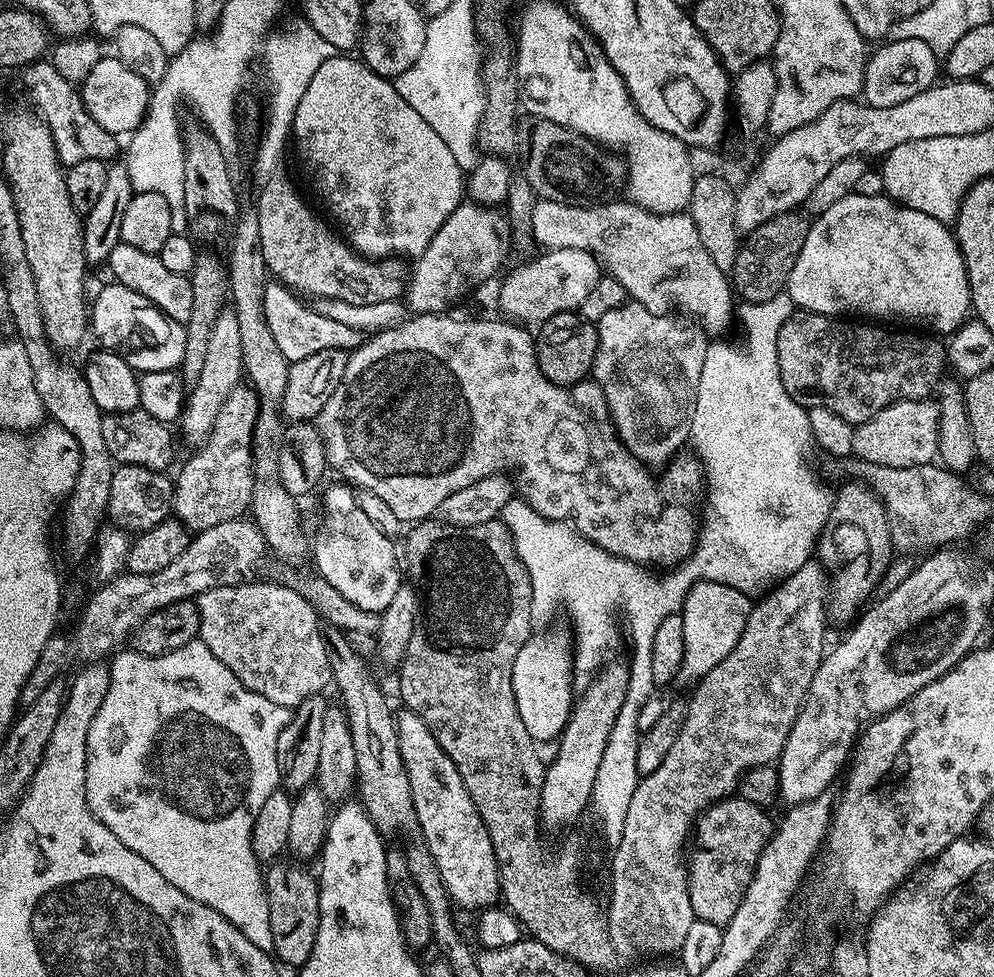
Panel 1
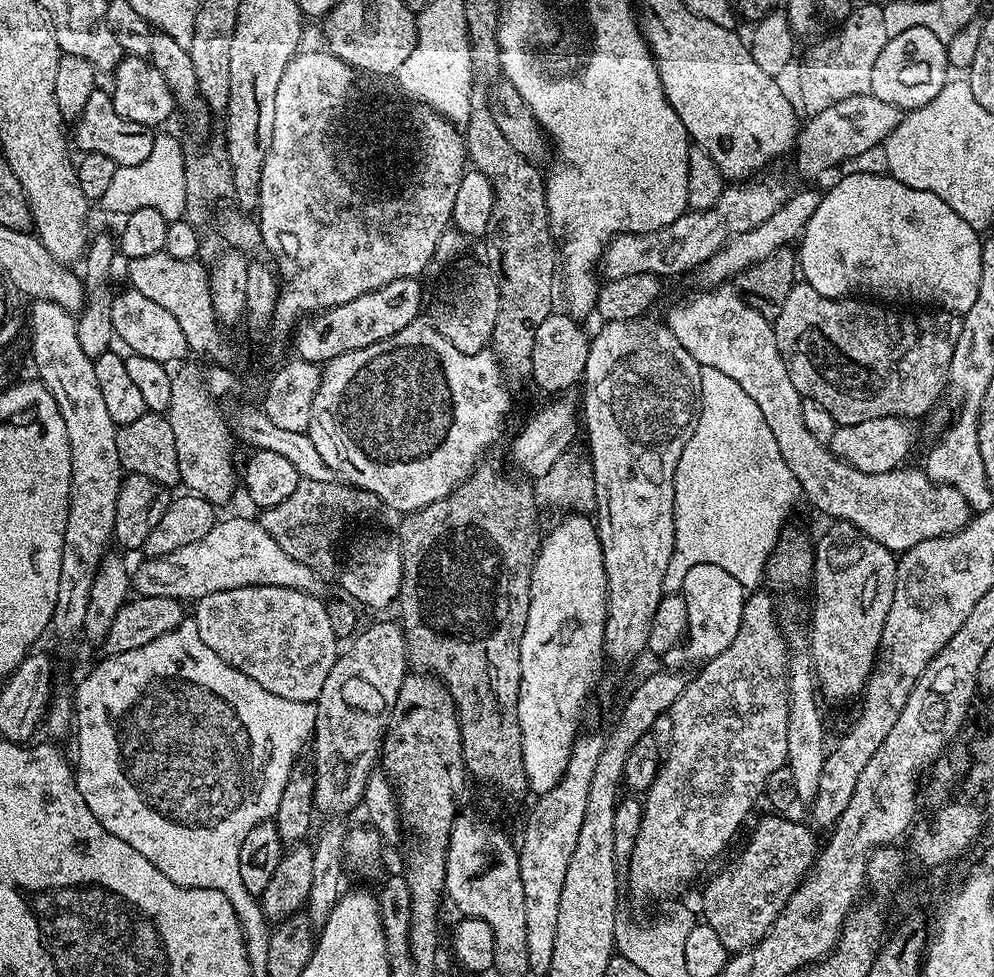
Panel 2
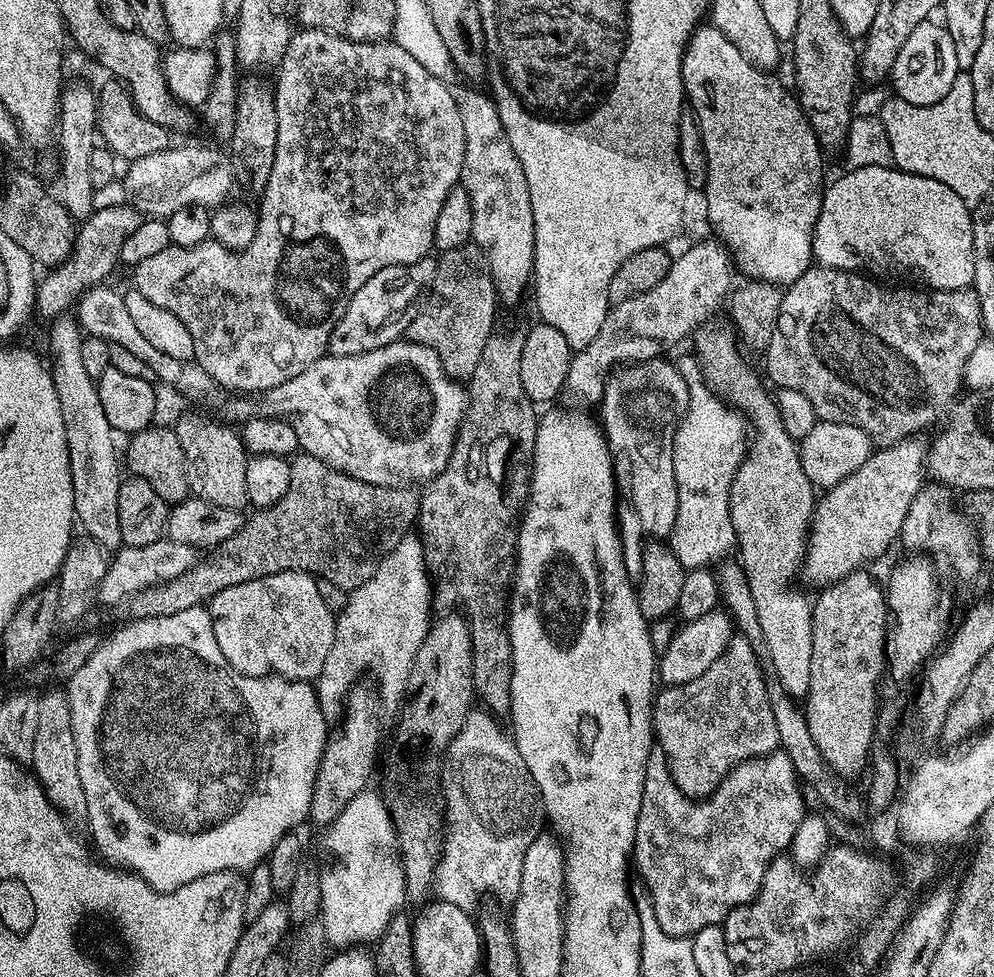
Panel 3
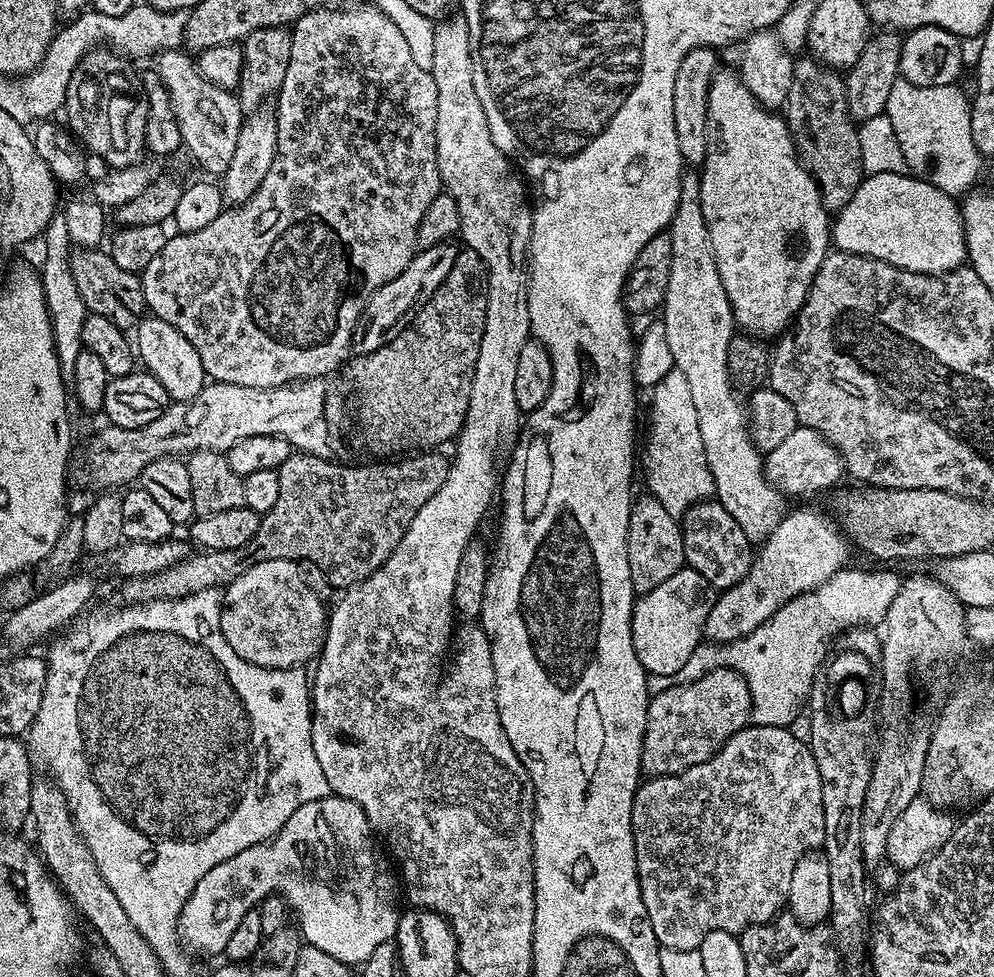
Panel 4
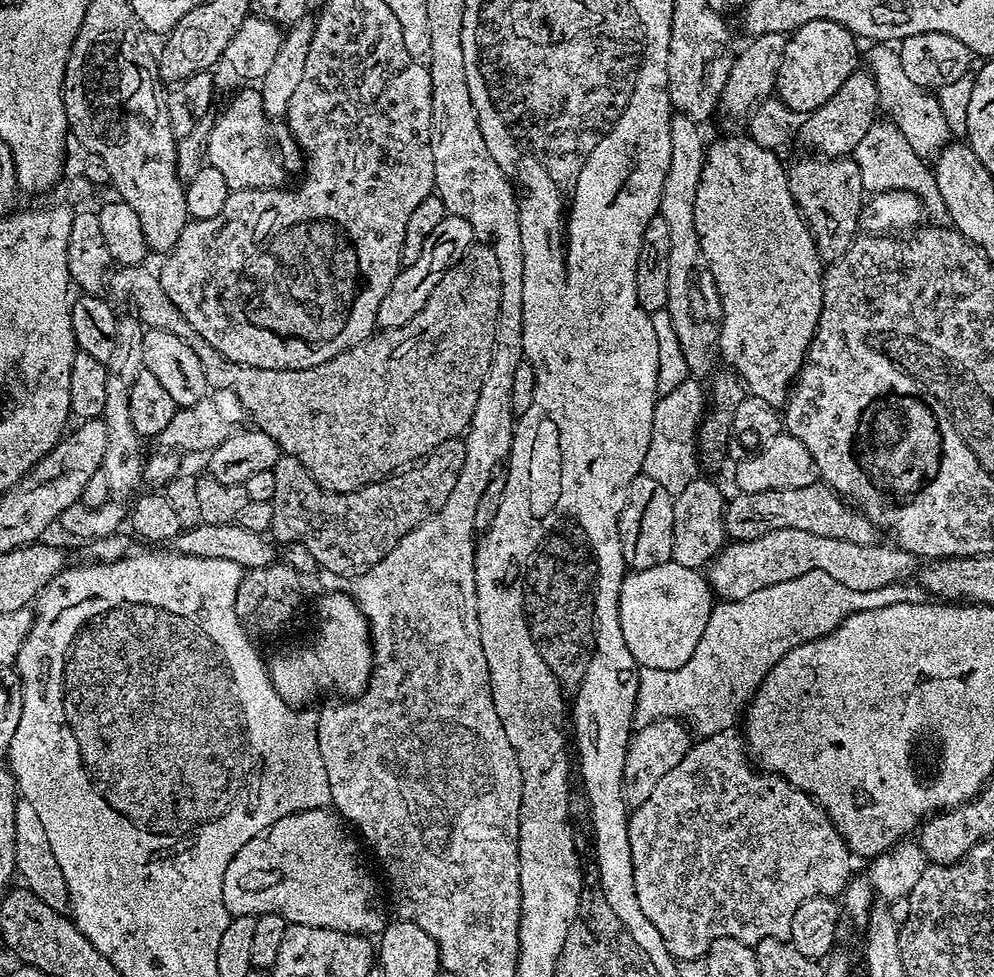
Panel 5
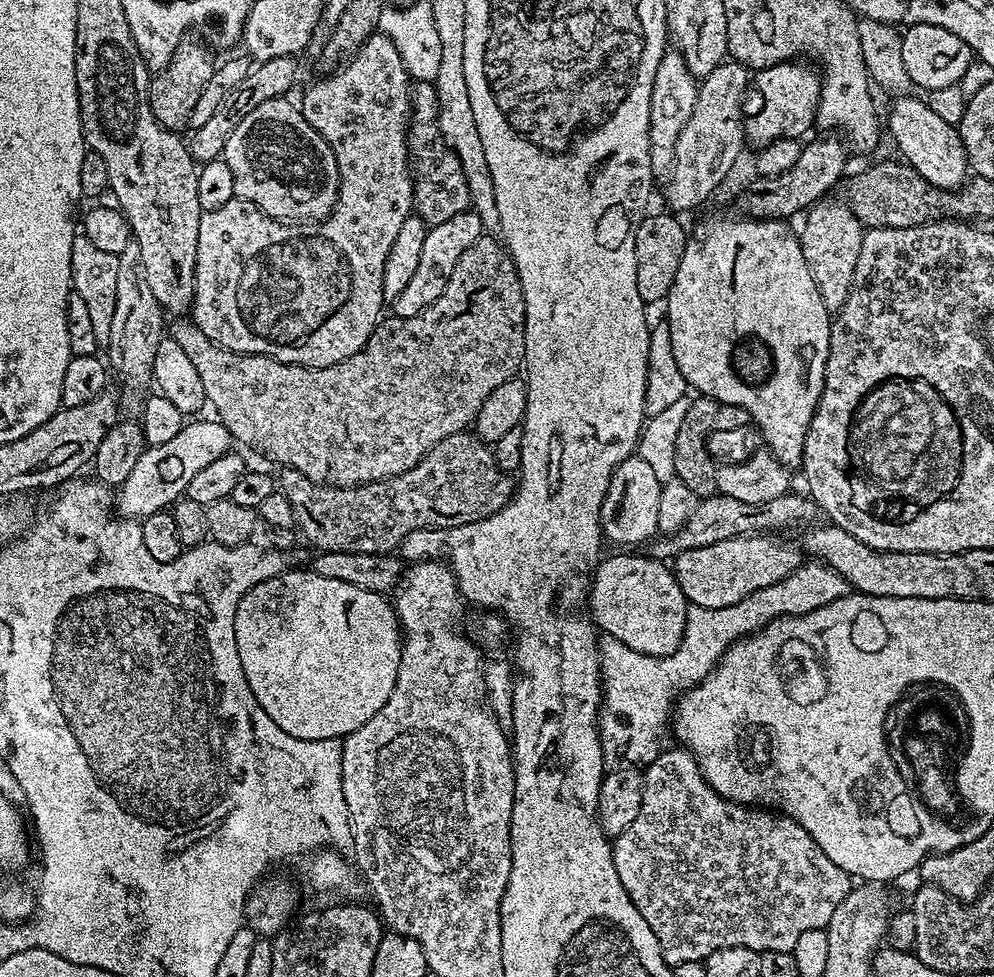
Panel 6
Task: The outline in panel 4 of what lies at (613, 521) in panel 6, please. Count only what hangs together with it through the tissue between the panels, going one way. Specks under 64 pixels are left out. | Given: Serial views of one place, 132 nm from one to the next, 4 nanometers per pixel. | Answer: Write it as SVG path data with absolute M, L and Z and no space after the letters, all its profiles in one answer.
M651 494L637 495L632 502L632 509L630 510L630 526L628 527L628 561L630 562L630 582L632 583L632 591L636 594L643 594L654 590L654 586L661 585L666 582L666 578L671 578L673 574L678 574L678 570L685 567L684 563L684 543L682 542L682 524L677 517L670 514L670 510L666 510L666 506L662 506L662 502L658 502L658 498Z

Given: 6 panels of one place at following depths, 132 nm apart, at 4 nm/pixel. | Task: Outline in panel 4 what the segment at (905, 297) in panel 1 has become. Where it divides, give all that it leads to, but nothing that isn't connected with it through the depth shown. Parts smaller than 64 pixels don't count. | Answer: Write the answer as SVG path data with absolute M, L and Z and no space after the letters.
M874 173L865 175L854 198L846 202L843 210L835 213L834 223L830 228L830 240L841 252L869 256L910 270L918 274L941 276L944 272L953 272L967 261L968 247L964 237L964 218L960 215L960 204L950 194L930 186L930 182L918 179L917 176L902 173Z

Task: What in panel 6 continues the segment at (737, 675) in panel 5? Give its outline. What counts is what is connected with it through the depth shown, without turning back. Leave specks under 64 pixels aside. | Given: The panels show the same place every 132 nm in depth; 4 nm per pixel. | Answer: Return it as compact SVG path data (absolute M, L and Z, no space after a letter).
M804 562L788 577L780 582L755 590L748 597L742 598L736 605L725 609L703 609L702 606L691 605L686 614L686 630L678 650L669 656L651 656L638 650L630 650L621 640L604 638L600 640L600 666L602 669L602 707L598 717L600 725L600 741L604 747L604 762L609 769L621 766L646 766L654 762L661 752L665 751L670 740L670 721L674 715L674 705L681 695L693 688L710 674L722 658L722 654L735 640L743 636L751 636L760 628L764 628L772 620L780 616L802 616L810 610L818 610L818 606L826 606L838 598L849 595L850 589L842 574L819 562Z

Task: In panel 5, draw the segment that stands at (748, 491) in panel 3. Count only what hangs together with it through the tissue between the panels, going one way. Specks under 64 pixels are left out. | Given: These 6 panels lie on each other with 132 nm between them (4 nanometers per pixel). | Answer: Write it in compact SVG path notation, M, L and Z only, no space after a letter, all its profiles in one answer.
M679 114L673 115L670 122L670 170L666 170L658 213L670 233L670 294L667 310L673 319L686 366L696 378L707 377L713 371L712 363L718 360L717 325L713 321L711 324L708 320L699 320L692 309L692 275L696 267L702 264L698 230L694 226L694 198L698 194L706 155L706 139L700 133L700 128L697 121Z

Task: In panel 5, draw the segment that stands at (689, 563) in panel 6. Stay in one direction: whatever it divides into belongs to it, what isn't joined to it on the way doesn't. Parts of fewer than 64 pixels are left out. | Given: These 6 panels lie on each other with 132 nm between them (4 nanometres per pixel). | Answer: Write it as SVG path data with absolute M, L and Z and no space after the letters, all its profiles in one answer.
M774 530L770 531L769 534L764 534L762 538L745 540L745 541L733 541L728 545L725 545L723 551L719 553L712 560L712 563L709 564L706 570L706 579L708 581L709 587L711 591L716 595L716 593L720 596L719 599L725 600L745 600L750 596L750 594L754 594L757 590L762 590L766 586L777 585L778 582L789 581L792 578L798 578L801 574L809 573L811 570L822 570L824 574L830 576L830 578L837 579L838 582L841 582L842 586L846 586L850 590L858 590L859 592L865 592L866 590L882 590L886 585L901 583L906 579L909 579L911 573L912 575L917 571L918 568L918 558L908 551L904 551L901 548L896 547L892 544L885 544L886 546L880 546L881 543L875 542L870 545L864 544L854 544L852 542L848 542L848 540L838 540L836 538L827 538L823 536L817 536L815 534L811 534L809 532L805 532L803 530Z

